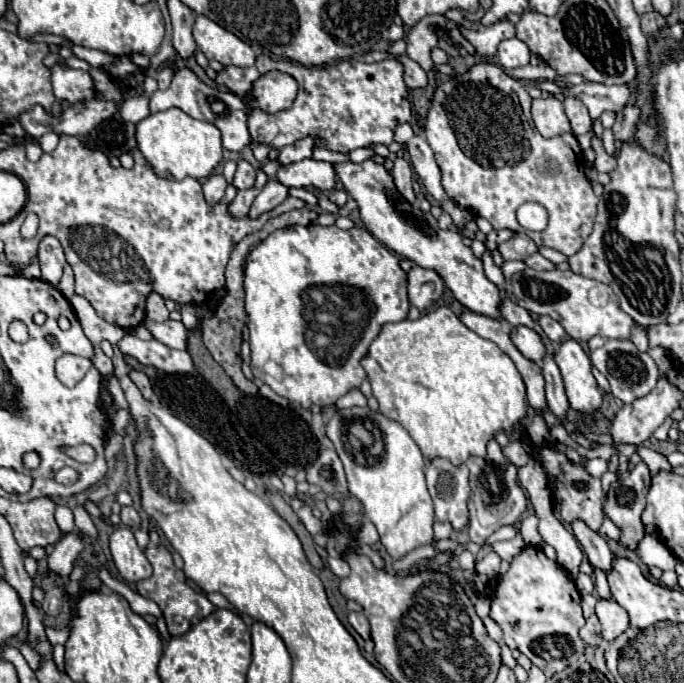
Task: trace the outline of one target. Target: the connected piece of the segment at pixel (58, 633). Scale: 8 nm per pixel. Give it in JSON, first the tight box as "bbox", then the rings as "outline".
{"bbox":[45,625,70,646],"outline":[[[70,625],[64,630],[56,630],[52,627],[46,627],[45,633],[52,646],[55,646],[56,644],[64,645],[69,637]]]}

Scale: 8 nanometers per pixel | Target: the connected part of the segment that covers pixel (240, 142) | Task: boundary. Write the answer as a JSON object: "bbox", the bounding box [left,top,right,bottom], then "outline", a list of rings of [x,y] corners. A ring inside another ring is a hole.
{"bbox":[149,68,251,152],"outline":[[[179,68],[175,72],[175,76],[173,76],[171,86],[167,90],[153,92],[149,96],[149,108],[151,108],[151,112],[159,112],[159,110],[167,110],[167,108],[179,108],[185,114],[189,114],[191,118],[215,124],[221,130],[221,134],[223,134],[223,148],[227,148],[231,152],[239,152],[251,142],[249,130],[247,130],[247,108],[245,108],[245,102],[239,96],[231,94],[231,92],[219,92],[215,88],[209,88],[189,68]]]}

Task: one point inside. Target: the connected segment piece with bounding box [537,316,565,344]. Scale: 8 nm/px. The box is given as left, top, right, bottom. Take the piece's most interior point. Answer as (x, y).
(553, 329)

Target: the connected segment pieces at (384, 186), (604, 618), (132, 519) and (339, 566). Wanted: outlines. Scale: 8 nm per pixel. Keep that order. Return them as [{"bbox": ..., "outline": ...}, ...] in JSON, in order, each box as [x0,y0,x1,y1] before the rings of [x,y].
[{"bbox":[333,160,501,320],"outline":[[[351,160],[333,164],[337,180],[343,184],[343,190],[349,198],[353,198],[359,206],[359,216],[365,224],[365,228],[375,234],[375,238],[391,248],[395,254],[415,262],[421,268],[435,270],[447,284],[447,288],[453,292],[453,296],[471,312],[485,314],[491,318],[501,320],[497,316],[497,300],[501,300],[499,288],[487,280],[483,272],[481,260],[471,252],[469,246],[463,244],[463,238],[457,230],[441,230],[437,228],[437,220],[431,216],[431,212],[423,212],[419,208],[413,208],[399,190],[395,188],[393,176],[383,168],[383,164],[377,164],[373,160],[355,164]]]},{"bbox":[597,600,629,642],"outline":[[[599,600],[597,616],[603,626],[603,640],[607,642],[615,640],[629,628],[629,616],[615,600]]]},{"bbox":[121,506,141,528],"outline":[[[125,506],[125,508],[121,510],[121,522],[123,522],[127,528],[135,528],[135,526],[141,524],[141,518],[139,518],[139,514],[137,514],[137,510],[135,510],[133,506]]]},{"bbox":[327,558,349,578],"outline":[[[327,558],[327,568],[335,574],[335,576],[339,576],[339,578],[347,578],[349,576],[349,566],[345,564],[345,560],[343,558]]]}]

